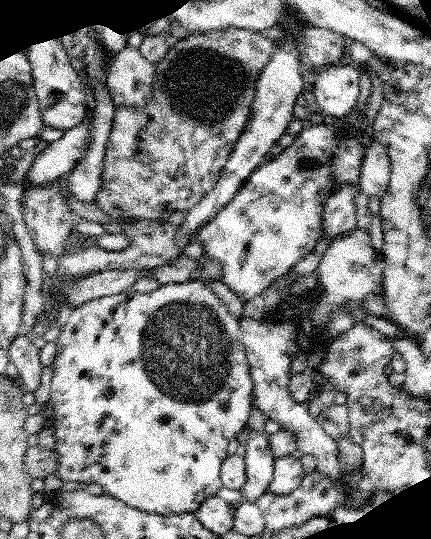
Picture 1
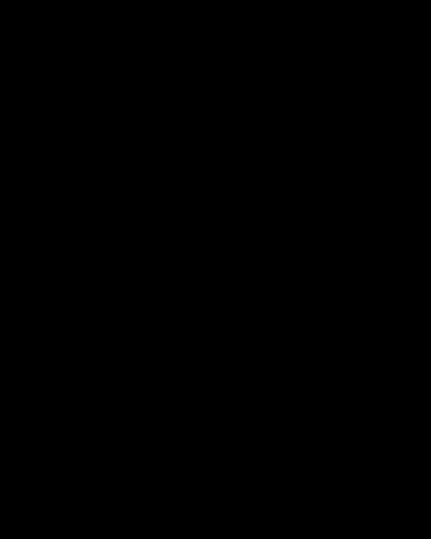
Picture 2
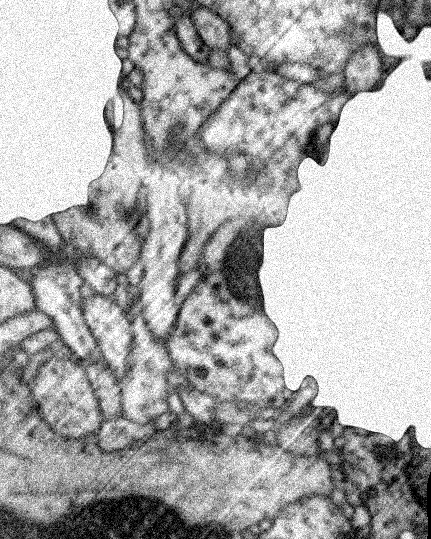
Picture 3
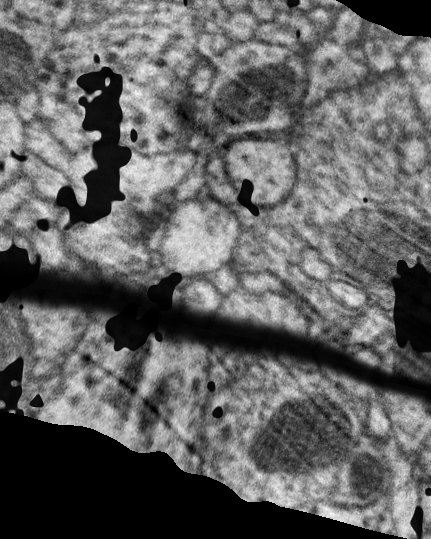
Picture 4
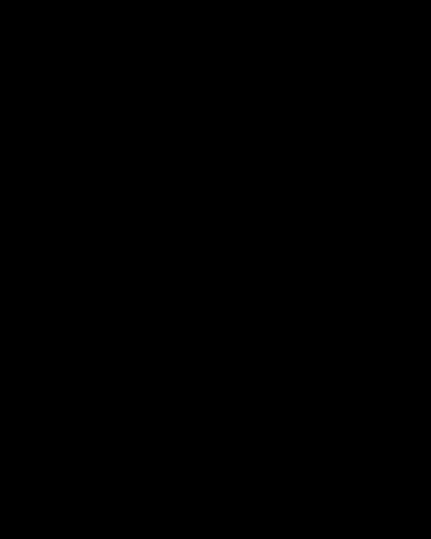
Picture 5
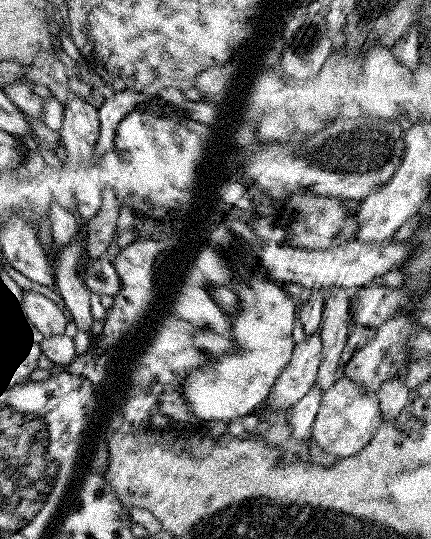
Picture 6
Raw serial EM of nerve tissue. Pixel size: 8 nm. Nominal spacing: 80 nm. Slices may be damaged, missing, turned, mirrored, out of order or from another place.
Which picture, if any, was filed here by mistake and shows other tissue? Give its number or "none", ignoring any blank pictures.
4

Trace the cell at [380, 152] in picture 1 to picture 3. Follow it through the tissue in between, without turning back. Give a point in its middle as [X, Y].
[216, 33]

